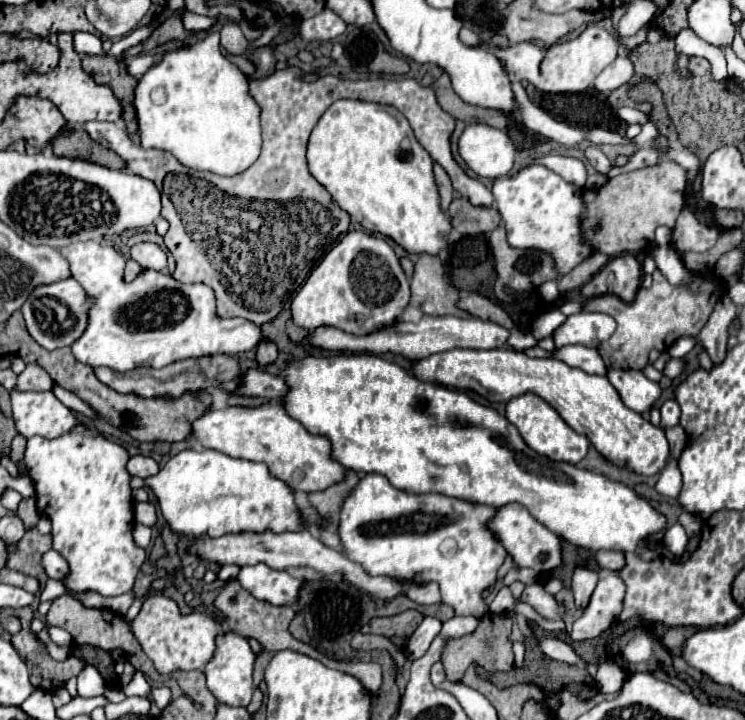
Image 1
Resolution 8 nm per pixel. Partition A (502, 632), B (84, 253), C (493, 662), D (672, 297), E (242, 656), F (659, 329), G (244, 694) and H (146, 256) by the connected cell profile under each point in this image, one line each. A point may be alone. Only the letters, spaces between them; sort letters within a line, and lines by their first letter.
A C
B
D F
E G
H

